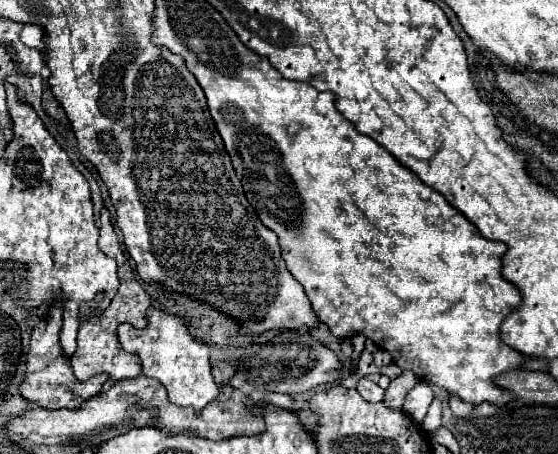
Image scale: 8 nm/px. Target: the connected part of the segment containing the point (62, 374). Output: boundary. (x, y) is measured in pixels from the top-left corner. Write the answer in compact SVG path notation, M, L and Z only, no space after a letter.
M59 303L55 305L55 309L51 309L51 313L45 319L47 321L41 321L41 325L37 325L33 329L29 351L27 351L27 363L25 363L27 367L25 367L23 381L19 385L19 393L23 399L27 399L39 407L45 407L45 409L77 409L79 405L83 405L83 401L99 395L107 377L97 375L85 383L79 383L75 379L75 375L71 373L69 359L61 355L61 345L59 345L61 307L59 307Z

